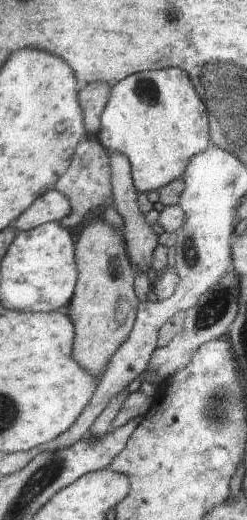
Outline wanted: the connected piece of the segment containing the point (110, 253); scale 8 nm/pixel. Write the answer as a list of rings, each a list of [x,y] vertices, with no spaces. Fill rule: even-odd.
[[[93,220],[79,233],[75,245],[77,282],[72,299],[67,305],[67,316],[71,319],[75,331],[72,357],[81,368],[87,369],[87,372],[98,378],[103,369],[107,368],[108,360],[111,360],[119,345],[127,340],[135,322],[139,300],[134,292],[135,271],[127,254],[122,230],[116,230],[106,220]]]

